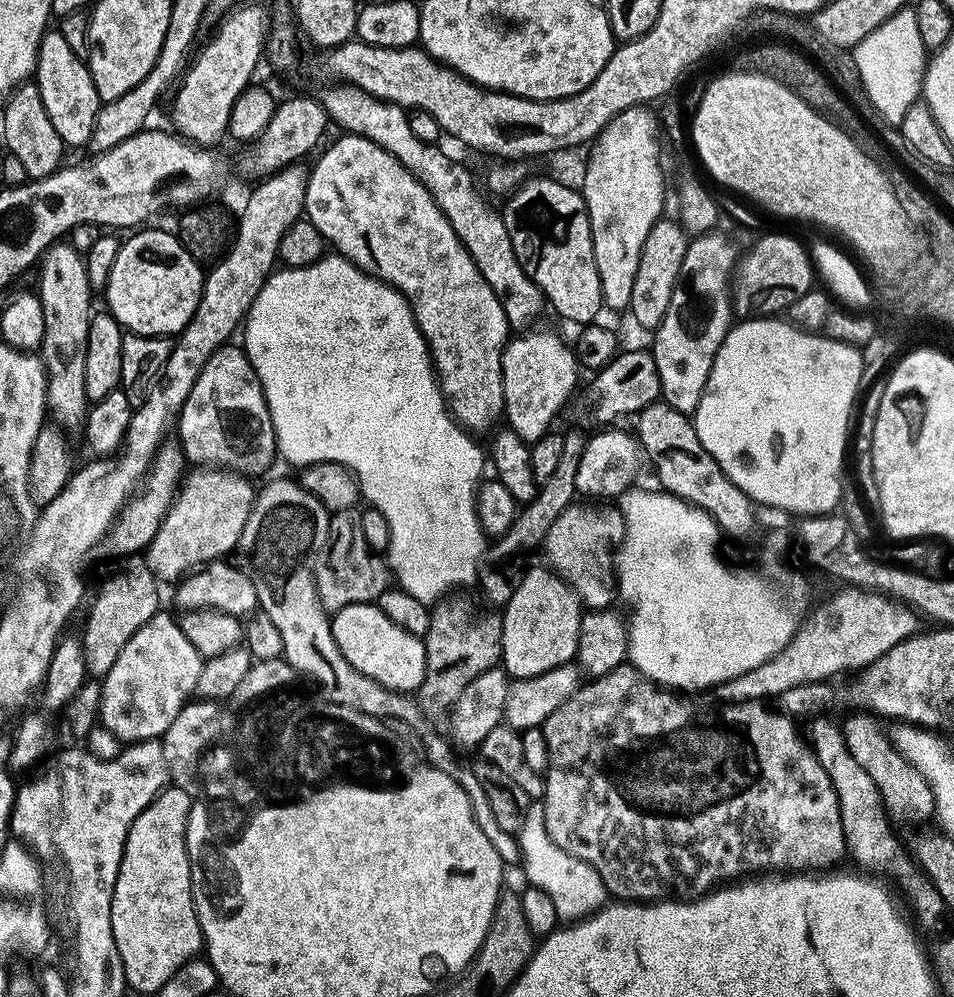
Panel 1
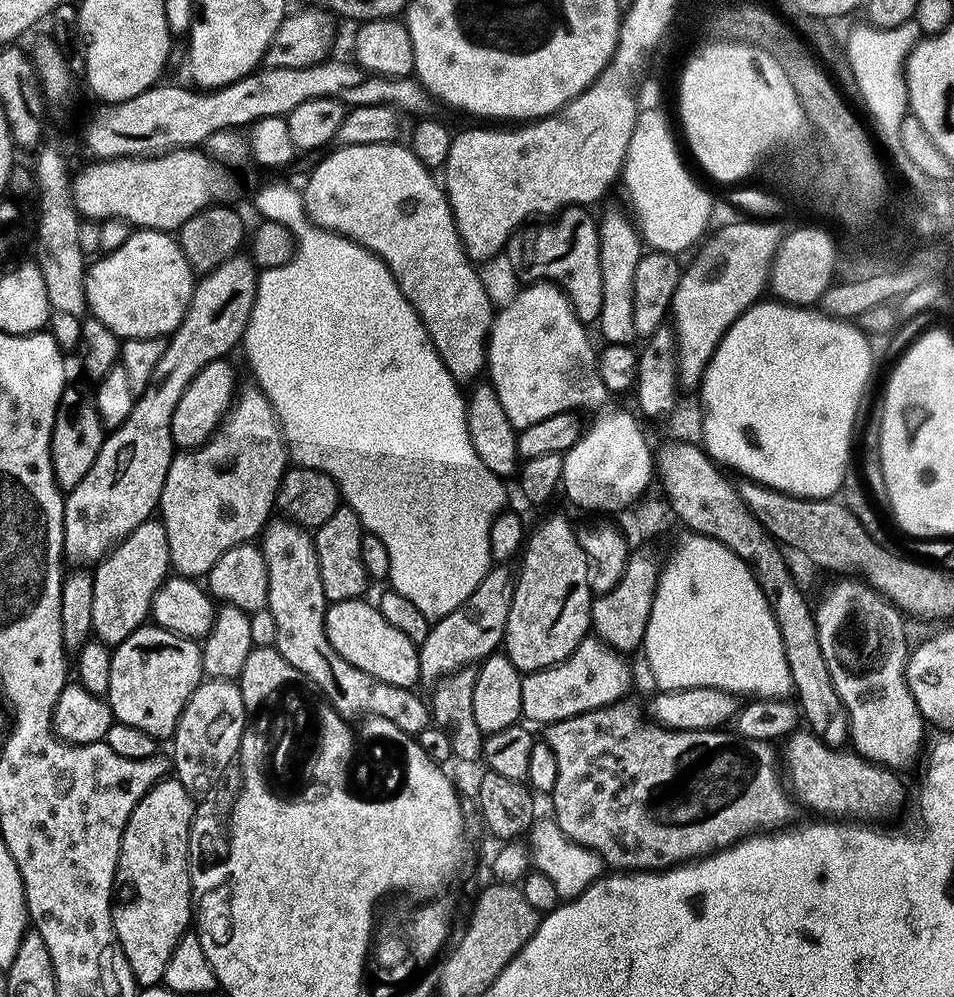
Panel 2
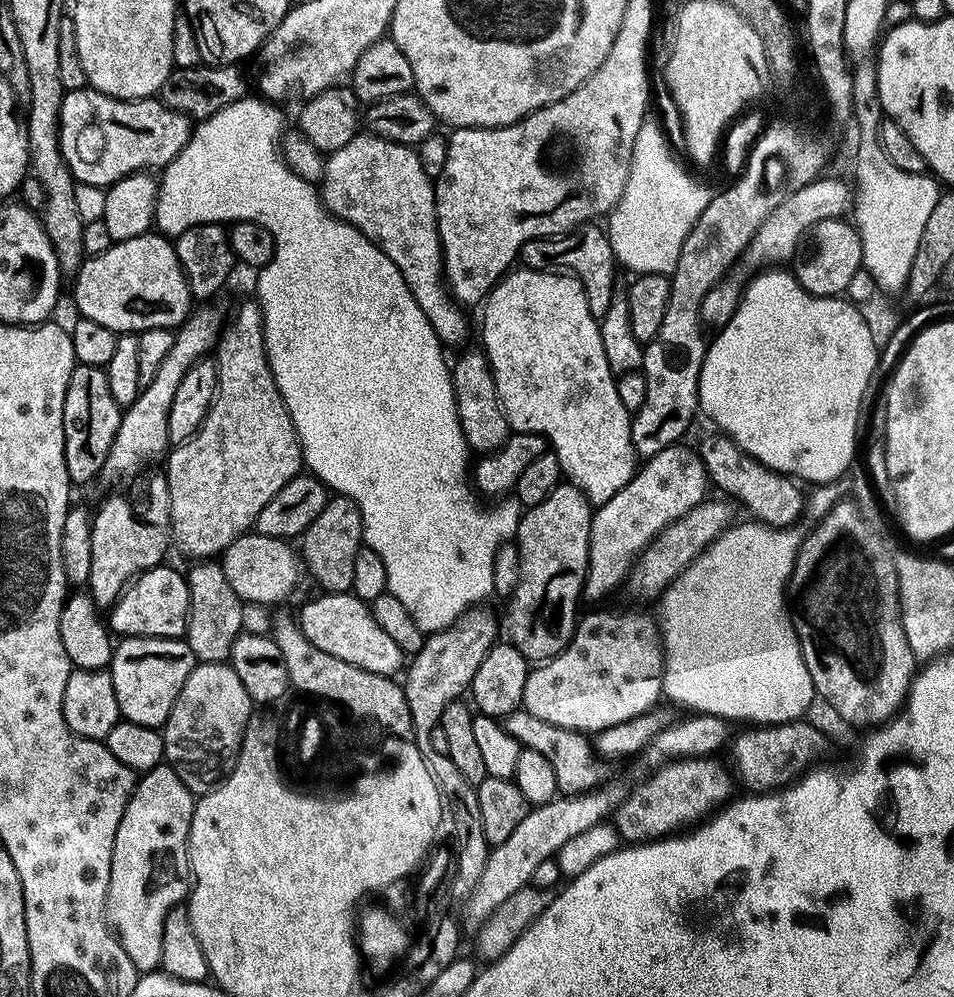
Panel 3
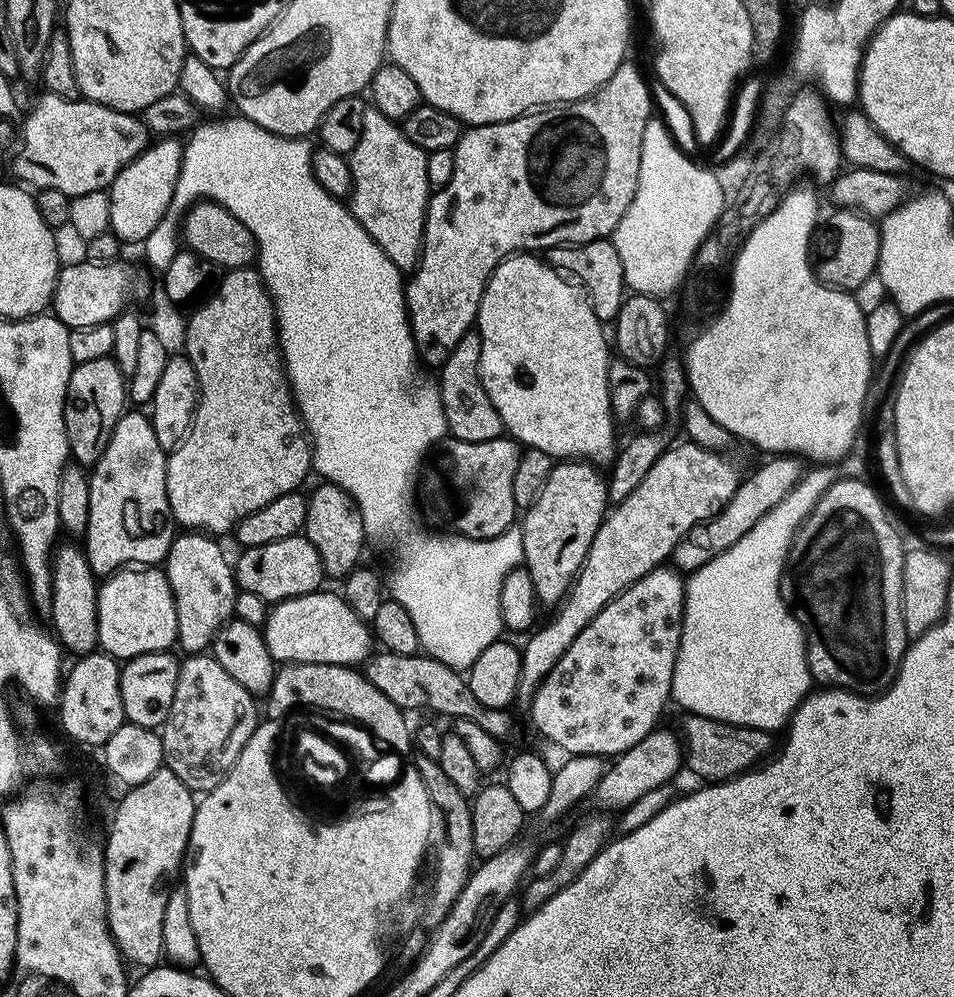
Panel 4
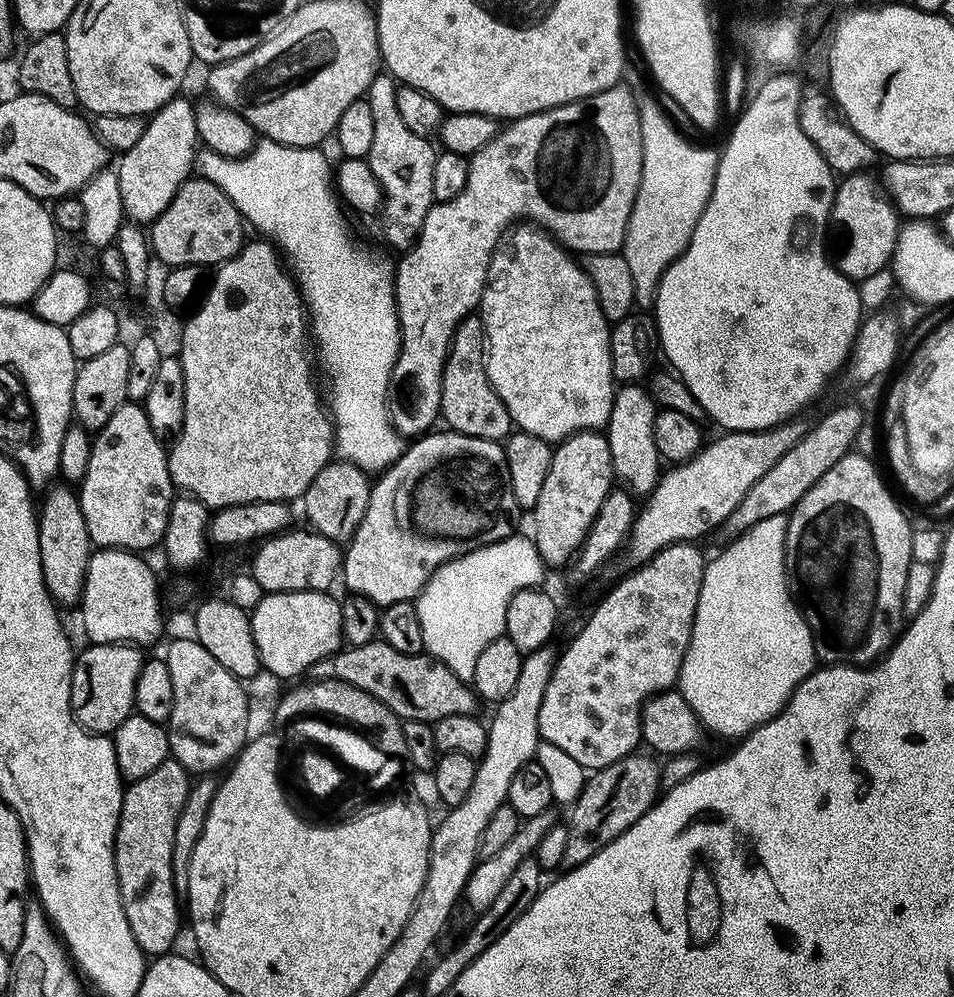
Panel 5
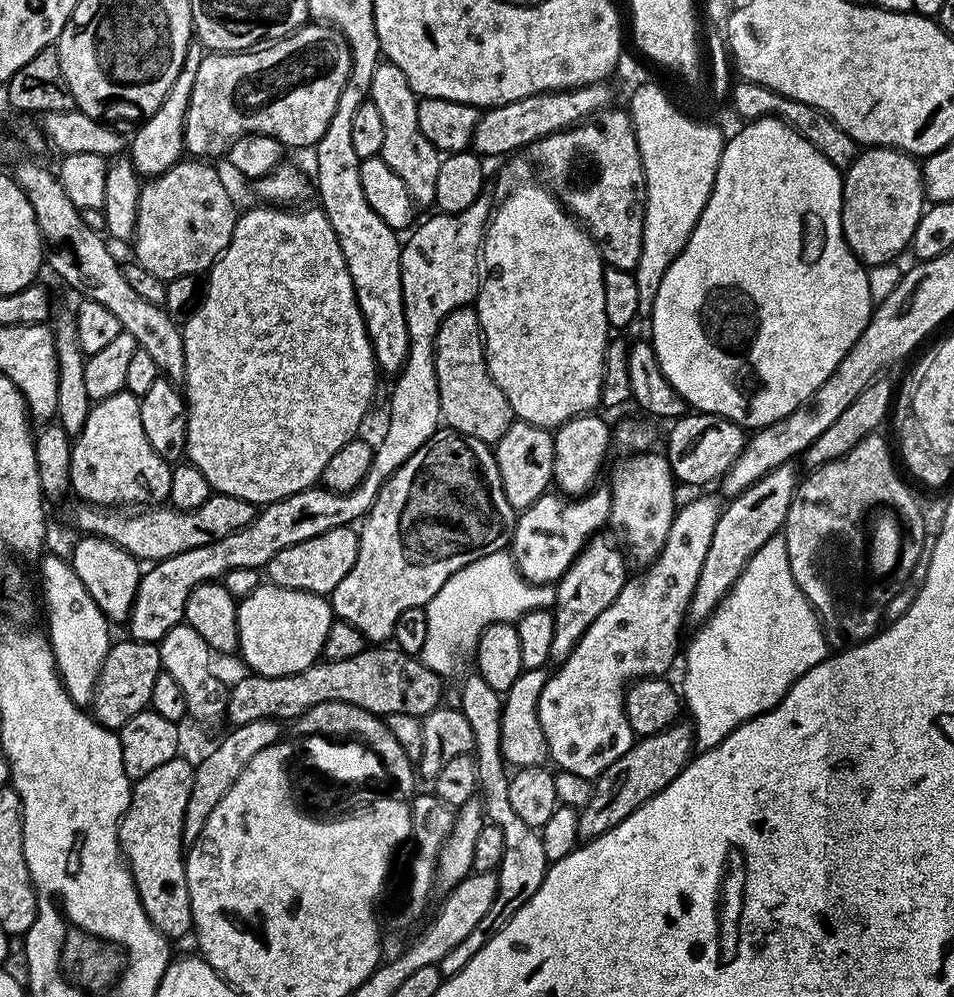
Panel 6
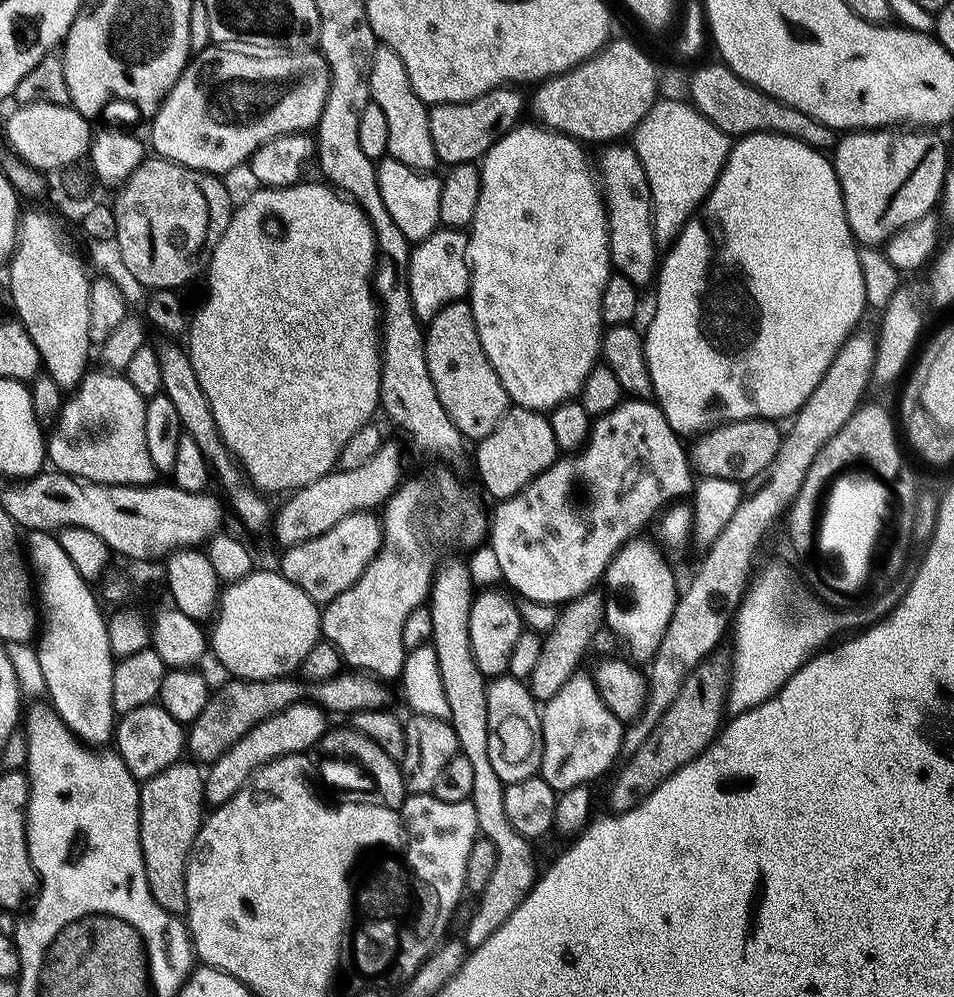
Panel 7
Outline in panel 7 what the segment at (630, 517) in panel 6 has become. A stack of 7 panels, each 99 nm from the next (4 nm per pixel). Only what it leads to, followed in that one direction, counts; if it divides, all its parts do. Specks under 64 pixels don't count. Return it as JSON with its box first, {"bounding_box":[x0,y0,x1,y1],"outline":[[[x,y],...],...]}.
{"bounding_box":[602,534,678,662],"outline":[[[640,534],[626,541],[614,554],[602,577],[603,583],[608,583],[607,591],[610,593],[604,602],[607,631],[612,631],[628,647],[628,652],[633,657],[628,656],[636,662],[651,661],[666,634],[666,626],[674,614],[678,599],[676,576],[664,557],[665,549],[653,540],[647,540],[644,534]]]}

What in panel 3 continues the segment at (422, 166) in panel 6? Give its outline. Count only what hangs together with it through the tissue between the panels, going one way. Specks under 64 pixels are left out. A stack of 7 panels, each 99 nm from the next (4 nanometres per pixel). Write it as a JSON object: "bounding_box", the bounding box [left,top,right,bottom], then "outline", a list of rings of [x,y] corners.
{"bounding_box":[322,134,468,346],"outline":[[[357,134],[342,150],[331,153],[324,161],[324,179],[322,181],[322,199],[324,207],[340,220],[353,224],[368,241],[402,274],[402,278],[409,282],[417,282],[423,276],[428,276],[428,288],[432,292],[438,292],[438,296],[444,306],[448,317],[452,318],[454,327],[459,328],[458,335],[453,338],[445,334],[436,316],[429,317],[430,326],[434,334],[440,340],[441,345],[449,346],[455,340],[460,344],[468,336],[468,320],[464,317],[465,309],[452,299],[452,293],[446,287],[444,278],[444,255],[440,249],[440,234],[436,221],[436,189],[434,180],[427,176],[422,168],[417,153],[407,144],[395,144],[381,136],[371,134]]]}

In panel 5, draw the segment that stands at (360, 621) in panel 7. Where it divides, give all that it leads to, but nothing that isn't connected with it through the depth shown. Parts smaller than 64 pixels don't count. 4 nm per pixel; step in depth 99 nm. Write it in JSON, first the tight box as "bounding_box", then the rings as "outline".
{"bounding_box":[342,430,522,606],"outline":[[[443,430],[444,432],[436,431],[429,431],[427,434],[413,439],[405,447],[404,451],[401,452],[396,461],[390,467],[385,468],[383,472],[379,473],[378,479],[372,485],[372,493],[370,494],[370,502],[366,506],[366,514],[362,518],[358,530],[343,549],[342,584],[344,580],[349,593],[364,596],[371,604],[383,606],[385,604],[393,604],[394,602],[415,601],[416,597],[420,595],[420,591],[424,589],[424,583],[447,560],[453,560],[467,552],[473,552],[476,548],[481,548],[487,544],[505,540],[506,537],[513,535],[517,531],[516,519],[522,516],[522,510],[514,498],[514,490],[510,490],[503,443],[487,440],[486,438],[470,438],[470,434],[462,434],[461,432],[451,430]]]}

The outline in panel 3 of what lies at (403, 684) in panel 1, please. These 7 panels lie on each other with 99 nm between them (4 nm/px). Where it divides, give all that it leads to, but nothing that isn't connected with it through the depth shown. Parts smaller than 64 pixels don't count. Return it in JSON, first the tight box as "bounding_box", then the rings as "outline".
{"bounding_box":[302,592,405,677],"outline":[[[348,592],[320,594],[317,600],[310,601],[304,608],[302,627],[308,641],[318,646],[318,650],[367,672],[395,677],[396,671],[405,667],[404,652],[398,650],[397,643],[382,630],[382,626],[378,626],[378,622],[374,622],[371,607]]]}

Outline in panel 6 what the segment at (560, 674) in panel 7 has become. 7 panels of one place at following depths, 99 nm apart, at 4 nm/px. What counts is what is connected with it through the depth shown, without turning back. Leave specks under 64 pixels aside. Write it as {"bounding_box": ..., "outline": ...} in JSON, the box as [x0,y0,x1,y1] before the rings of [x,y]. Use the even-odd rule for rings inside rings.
{"bounding_box":[550,530,630,666],"outline":[[[601,530],[588,539],[581,552],[576,555],[575,562],[568,567],[566,574],[556,581],[556,603],[554,605],[554,642],[550,642],[550,661],[559,666],[570,658],[574,646],[590,630],[594,618],[622,594],[622,586],[630,578],[626,553],[611,531]],[[609,532],[609,533],[608,533]],[[612,534],[612,536],[611,536]],[[625,564],[625,565],[624,565]]]}

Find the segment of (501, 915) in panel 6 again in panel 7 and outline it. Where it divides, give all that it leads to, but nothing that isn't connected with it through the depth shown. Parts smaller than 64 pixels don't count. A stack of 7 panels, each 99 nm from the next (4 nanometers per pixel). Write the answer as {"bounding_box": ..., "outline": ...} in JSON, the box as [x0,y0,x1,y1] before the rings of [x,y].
{"bounding_box":[426,558,538,950],"outline":[[[456,558],[445,559],[437,567],[436,575],[432,577],[432,591],[426,604],[432,619],[430,646],[438,658],[438,674],[442,678],[442,690],[446,690],[446,702],[450,702],[448,720],[460,743],[459,755],[470,758],[470,763],[474,765],[474,790],[472,791],[471,801],[474,806],[474,814],[478,814],[479,835],[490,838],[490,842],[494,842],[494,850],[498,850],[498,863],[494,865],[494,874],[491,876],[490,882],[486,882],[486,890],[479,892],[477,900],[480,901],[476,904],[476,913],[469,918],[468,925],[465,926],[464,933],[462,933],[465,949],[471,950],[482,946],[482,942],[486,942],[486,938],[490,938],[490,934],[497,932],[502,926],[502,922],[506,922],[506,918],[510,918],[510,914],[514,914],[514,910],[518,910],[518,906],[522,906],[522,902],[528,897],[532,887],[536,885],[538,868],[536,872],[536,852],[532,849],[535,848],[533,841],[528,840],[522,834],[518,834],[518,830],[514,830],[514,826],[510,826],[510,818],[506,818],[506,806],[502,806],[505,784],[500,781],[498,774],[494,774],[494,766],[490,766],[490,730],[486,726],[488,680],[478,670],[478,666],[474,662],[474,656],[470,650],[470,632],[468,630],[469,608],[472,605],[474,595],[474,581],[472,571],[468,569],[465,561],[463,559],[461,561],[452,559]]]}

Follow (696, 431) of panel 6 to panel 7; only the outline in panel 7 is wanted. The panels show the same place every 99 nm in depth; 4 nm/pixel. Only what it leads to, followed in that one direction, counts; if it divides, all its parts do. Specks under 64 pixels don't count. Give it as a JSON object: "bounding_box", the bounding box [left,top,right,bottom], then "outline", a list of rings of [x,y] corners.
{"bounding_box":[689,419,783,482],"outline":[[[742,419],[725,421],[701,433],[689,447],[689,463],[701,477],[718,476],[727,480],[746,482],[773,461],[783,440],[781,428],[775,421]]]}

